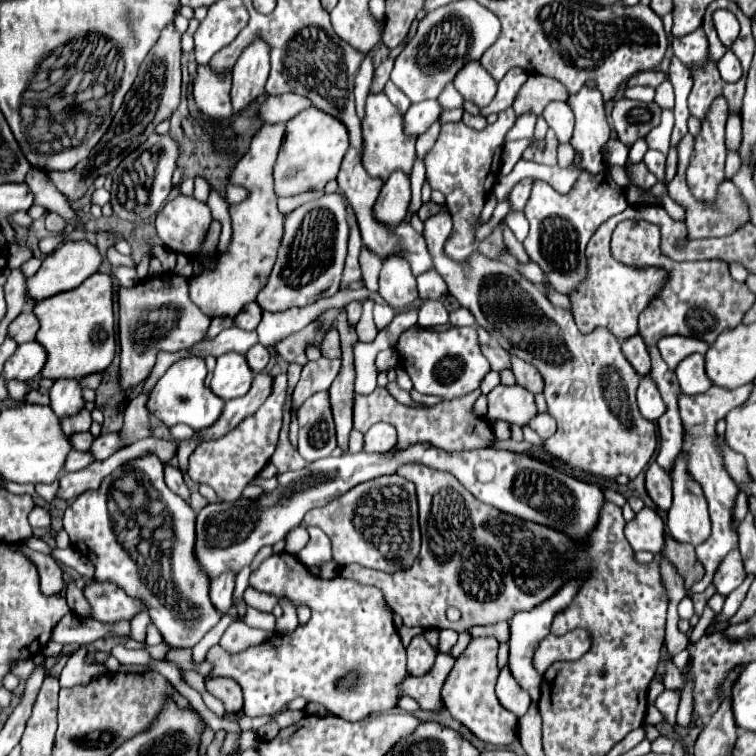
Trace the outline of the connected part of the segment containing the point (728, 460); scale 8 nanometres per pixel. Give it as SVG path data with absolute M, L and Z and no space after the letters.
M719 439L721 443L721 449L723 449L723 455L725 455L725 467L727 467L727 473L731 475L731 479L735 483L743 483L743 481L749 481L749 473L747 473L747 467L745 467L745 459L743 455L731 451L723 439Z

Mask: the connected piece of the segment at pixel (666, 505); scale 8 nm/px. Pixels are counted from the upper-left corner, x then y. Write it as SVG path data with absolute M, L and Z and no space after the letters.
M651 463L645 473L645 489L659 509L663 511L671 509L671 479L667 477L665 471L659 469L657 463Z

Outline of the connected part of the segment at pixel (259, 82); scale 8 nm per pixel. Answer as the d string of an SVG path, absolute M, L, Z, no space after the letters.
M255 39L241 51L233 67L231 89L233 111L241 111L255 97L265 93L267 75L269 75L269 47L267 43L263 43L263 39Z

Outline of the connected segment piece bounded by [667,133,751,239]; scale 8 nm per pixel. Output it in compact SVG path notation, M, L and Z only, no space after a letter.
M687 133L681 141L679 141L679 167L677 167L677 175L675 179L667 185L669 189L669 197L673 201L677 201L685 213L687 213L687 231L689 231L689 239L703 239L703 237L727 237L733 231L745 227L749 223L749 213L747 213L747 201L743 199L743 195L739 195L739 189L735 185L729 183L729 179L725 179L719 189L717 189L717 197L711 205L707 203L695 203L695 199L691 199L691 191L687 191L687 181L685 181L685 171L687 171L687 163L691 159L691 151L693 151L693 143L695 137L691 133Z

